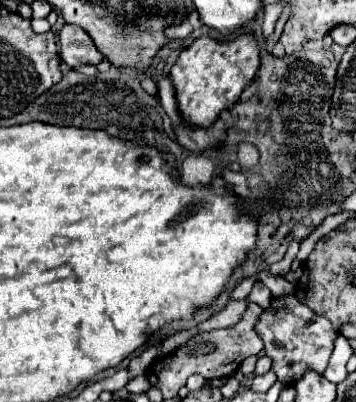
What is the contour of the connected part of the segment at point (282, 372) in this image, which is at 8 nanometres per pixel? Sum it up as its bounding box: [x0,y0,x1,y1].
[256,296,338,382]

